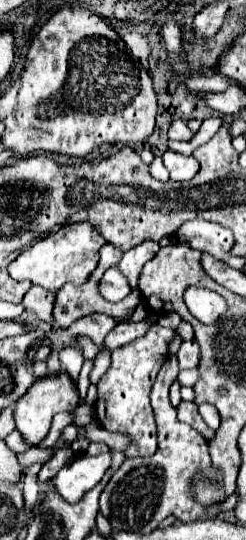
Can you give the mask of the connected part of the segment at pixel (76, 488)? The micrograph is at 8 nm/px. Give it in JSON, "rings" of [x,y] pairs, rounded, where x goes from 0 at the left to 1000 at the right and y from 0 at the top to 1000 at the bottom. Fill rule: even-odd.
{"rings":[[[419,839],[394,846],[313,843],[199,891],[199,898],[248,917],[256,928],[289,935],[321,931],[337,917],[411,891],[443,857],[451,839]]]}

